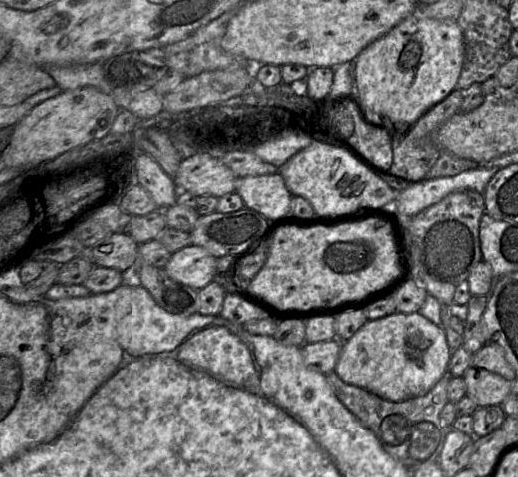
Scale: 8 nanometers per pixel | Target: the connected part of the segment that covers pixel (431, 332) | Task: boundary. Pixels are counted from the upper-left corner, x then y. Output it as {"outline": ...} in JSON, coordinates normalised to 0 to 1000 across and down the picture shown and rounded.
{"outline":[[[809,654],[761,658],[710,671],[674,713],[660,717],[645,778],[670,805],[699,813],[749,841],[778,841],[824,826],[865,778],[871,738],[859,692]]]}

